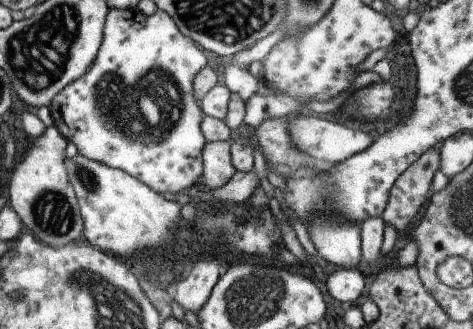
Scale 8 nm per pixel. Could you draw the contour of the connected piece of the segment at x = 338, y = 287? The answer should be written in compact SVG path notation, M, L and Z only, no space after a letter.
M334 267L334 272L327 280L328 292L338 302L354 302L368 289L370 278L364 277L358 269Z

